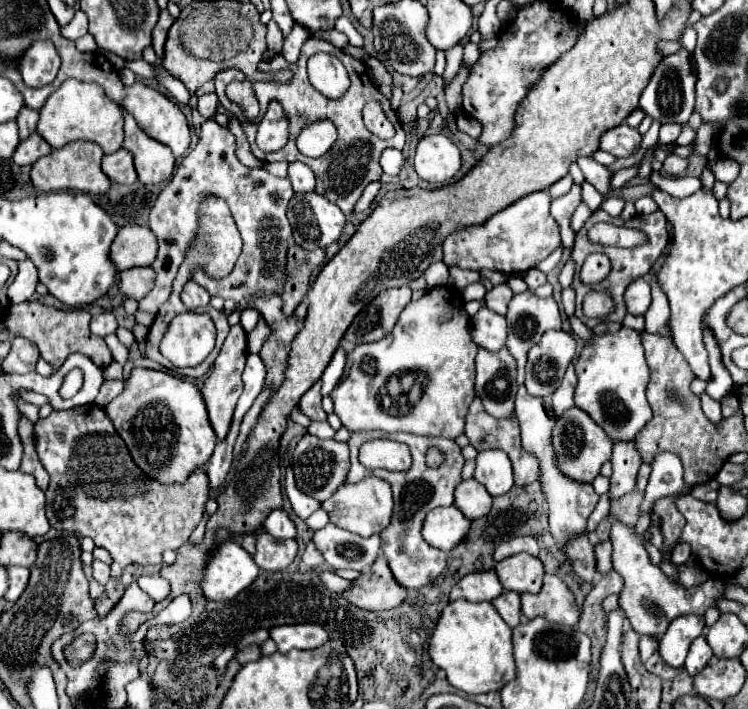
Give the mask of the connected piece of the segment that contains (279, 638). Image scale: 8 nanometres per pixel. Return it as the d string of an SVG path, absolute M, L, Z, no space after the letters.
M316 623L298 625L278 625L270 629L270 637L276 641L278 651L286 653L290 649L318 649L328 641L328 633Z

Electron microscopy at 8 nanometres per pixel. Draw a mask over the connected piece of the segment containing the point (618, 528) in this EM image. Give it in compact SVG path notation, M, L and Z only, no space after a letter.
M614 523L610 531L610 541L614 547L614 569L622 575L624 579L624 591L620 593L620 607L630 619L634 631L638 635L654 635L662 637L664 631L668 629L670 621L674 621L680 615L704 615L706 609L716 607L718 599L724 597L724 585L720 581L708 579L706 583L694 587L694 589L684 589L680 583L670 581L658 565L654 565L642 545L642 535L636 535L634 529Z

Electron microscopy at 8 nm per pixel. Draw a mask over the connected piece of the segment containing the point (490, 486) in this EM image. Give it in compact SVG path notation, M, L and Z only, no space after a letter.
M500 449L480 451L476 457L476 473L474 479L486 487L486 491L496 497L504 495L512 483L512 465L506 453Z

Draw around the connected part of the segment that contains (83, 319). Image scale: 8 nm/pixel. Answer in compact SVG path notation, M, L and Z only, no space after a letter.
M24 301L18 305L10 305L8 317L6 317L6 329L12 335L20 335L36 343L42 359L46 359L54 369L58 369L70 353L84 353L100 369L106 369L112 361L110 349L106 347L102 337L94 337L90 333L88 323L90 323L90 313L84 309L56 309L40 301Z

